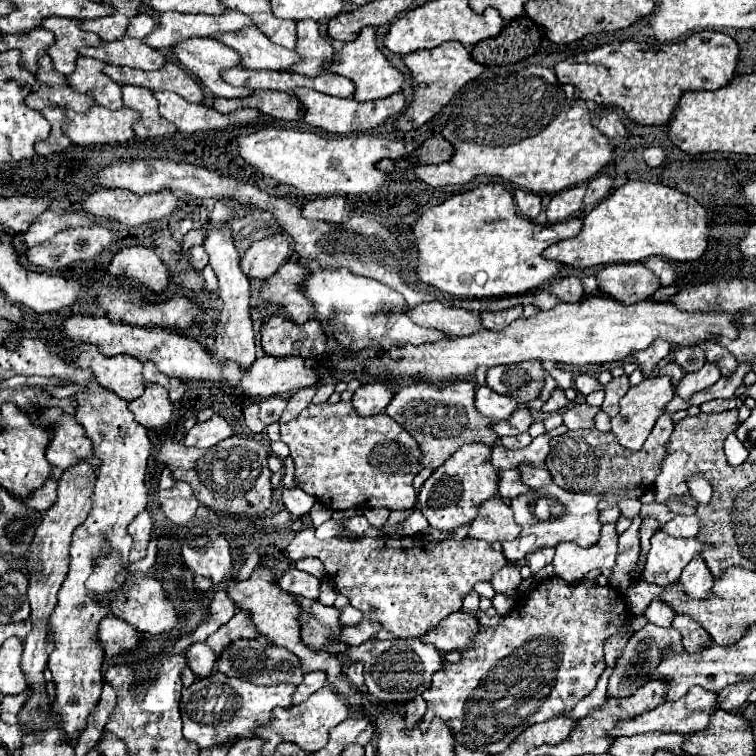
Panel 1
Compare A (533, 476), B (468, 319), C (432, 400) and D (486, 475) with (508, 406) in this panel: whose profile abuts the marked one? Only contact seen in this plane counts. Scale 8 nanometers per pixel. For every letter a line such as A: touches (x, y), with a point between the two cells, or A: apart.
A: apart
B: apart
C: touches (478, 410)
D: apart

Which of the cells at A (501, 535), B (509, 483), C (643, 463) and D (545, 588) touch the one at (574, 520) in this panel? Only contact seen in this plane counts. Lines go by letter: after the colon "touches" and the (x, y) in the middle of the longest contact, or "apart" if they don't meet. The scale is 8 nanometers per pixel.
A: touches (517, 522)
B: touches (521, 494)
C: touches (574, 491)
D: apart

